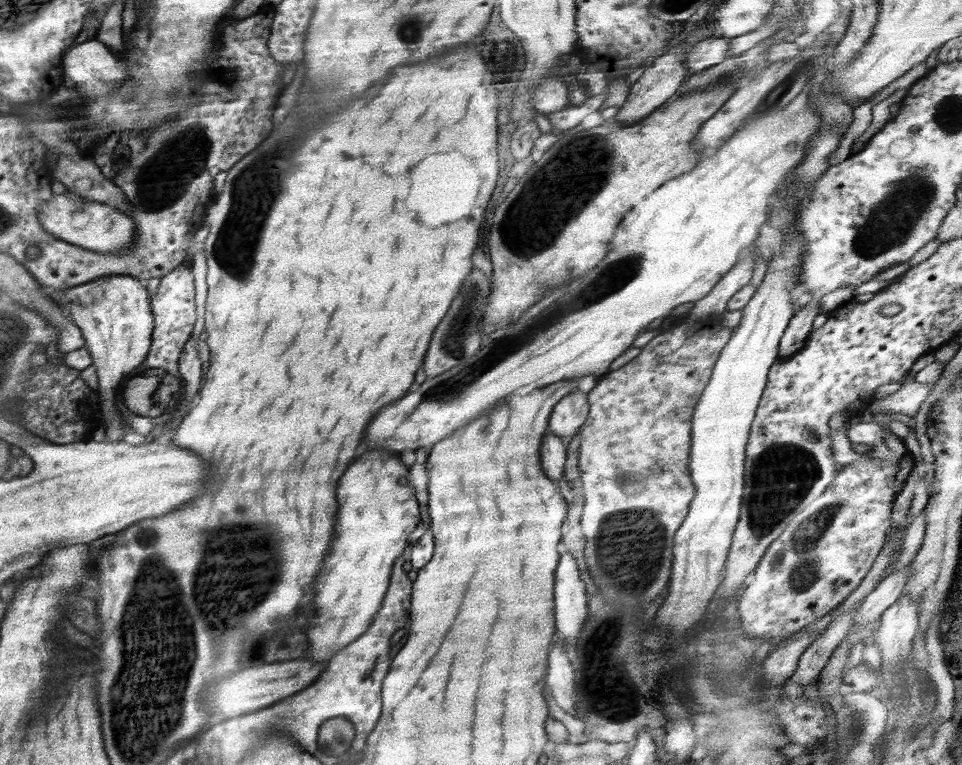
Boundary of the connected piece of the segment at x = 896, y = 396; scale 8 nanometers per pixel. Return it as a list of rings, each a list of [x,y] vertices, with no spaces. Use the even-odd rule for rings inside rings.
[[[915,380],[912,383],[902,384],[895,393],[886,398],[875,399],[874,404],[870,404],[867,410],[871,414],[890,410],[914,417],[934,386],[935,383],[919,383]]]

